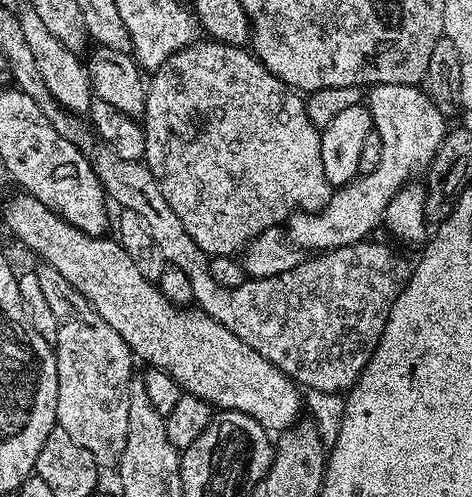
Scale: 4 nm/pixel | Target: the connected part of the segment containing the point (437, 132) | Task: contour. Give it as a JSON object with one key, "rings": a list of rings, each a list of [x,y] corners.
{"rings":[[[374,84],[367,92],[367,107],[373,127],[383,142],[383,158],[379,158],[379,166],[371,170],[369,176],[358,175],[357,179],[342,188],[336,189],[330,195],[327,206],[318,212],[293,213],[287,221],[287,239],[302,250],[315,248],[316,253],[329,251],[330,248],[360,244],[382,223],[389,200],[395,198],[405,185],[414,179],[416,172],[424,173],[433,160],[435,150],[439,150],[441,139],[447,131],[447,118],[433,105],[433,99],[428,92],[412,84]]]}

